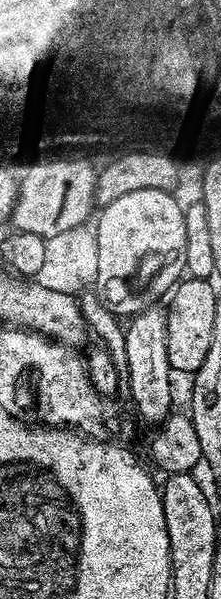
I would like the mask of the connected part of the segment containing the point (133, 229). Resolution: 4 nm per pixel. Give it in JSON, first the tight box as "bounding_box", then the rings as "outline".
{"bounding_box":[94,189,187,317],"outline":[[[137,189],[133,193],[117,196],[114,201],[106,204],[98,212],[98,215],[100,215],[97,215],[97,277],[95,278],[94,286],[97,288],[98,294],[105,300],[112,316],[127,315],[126,317],[134,317],[138,315],[146,307],[158,304],[160,302],[159,298],[163,294],[164,298],[174,288],[175,284],[184,278],[187,270],[185,265],[185,207],[182,202],[179,204],[174,199],[175,197],[172,192],[162,191],[161,189]]]}

